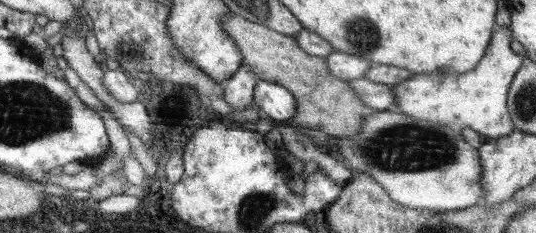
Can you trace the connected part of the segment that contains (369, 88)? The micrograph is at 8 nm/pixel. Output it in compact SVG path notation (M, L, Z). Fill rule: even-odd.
M368 78L353 79L348 81L354 88L359 98L372 111L383 112L396 110L396 96L391 85L376 83Z

